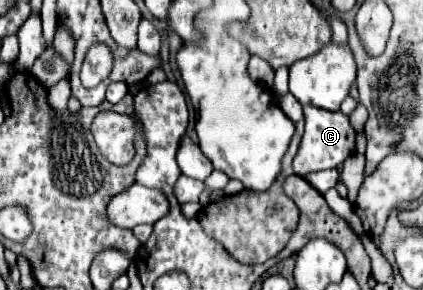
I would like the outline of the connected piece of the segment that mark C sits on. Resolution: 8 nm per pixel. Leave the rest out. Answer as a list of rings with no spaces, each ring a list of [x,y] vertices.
[[[306,106],[304,116],[306,116],[306,132],[302,136],[300,150],[292,162],[294,174],[306,176],[310,172],[318,172],[318,170],[326,170],[326,168],[338,168],[348,156],[354,154],[356,132],[350,126],[348,116],[344,116],[342,112],[328,112],[328,110],[314,108],[314,106]]]

